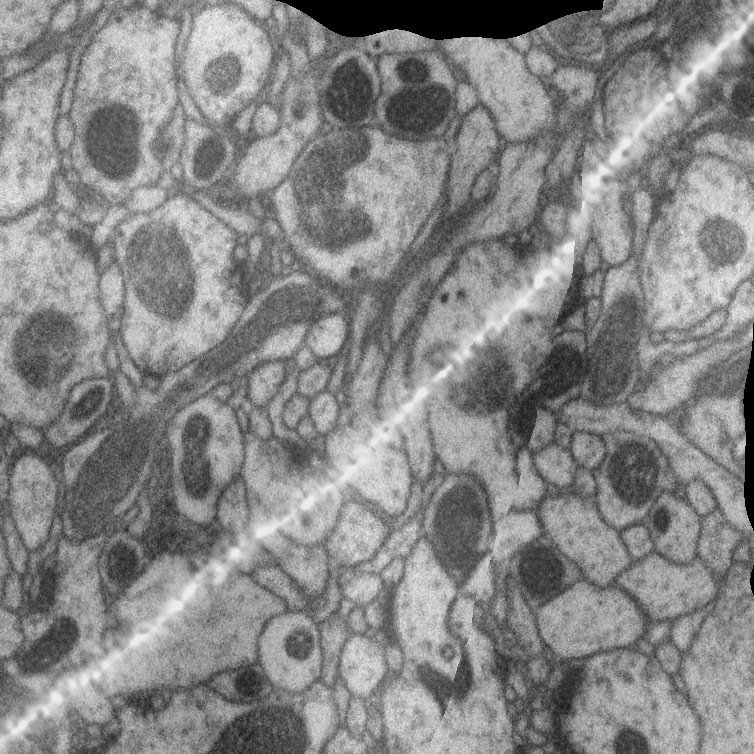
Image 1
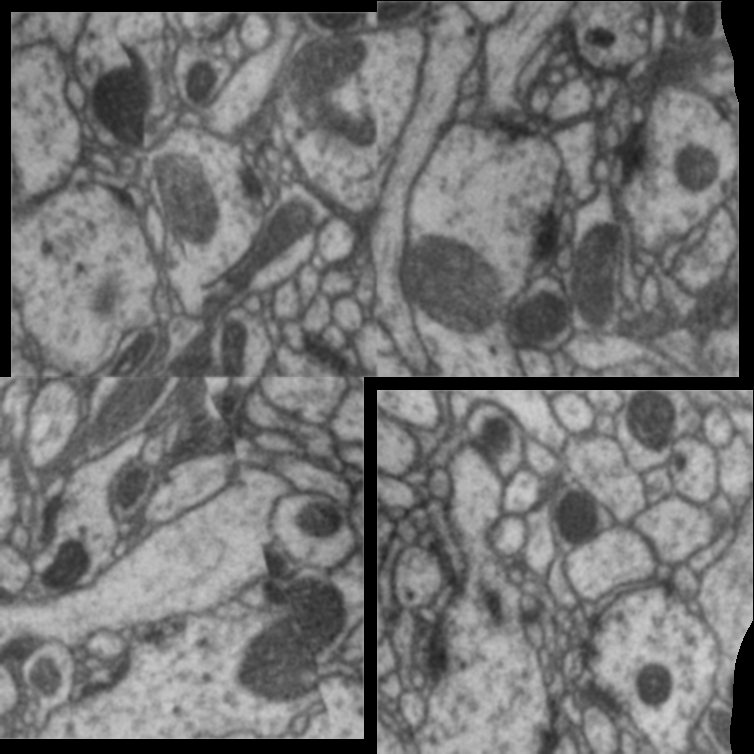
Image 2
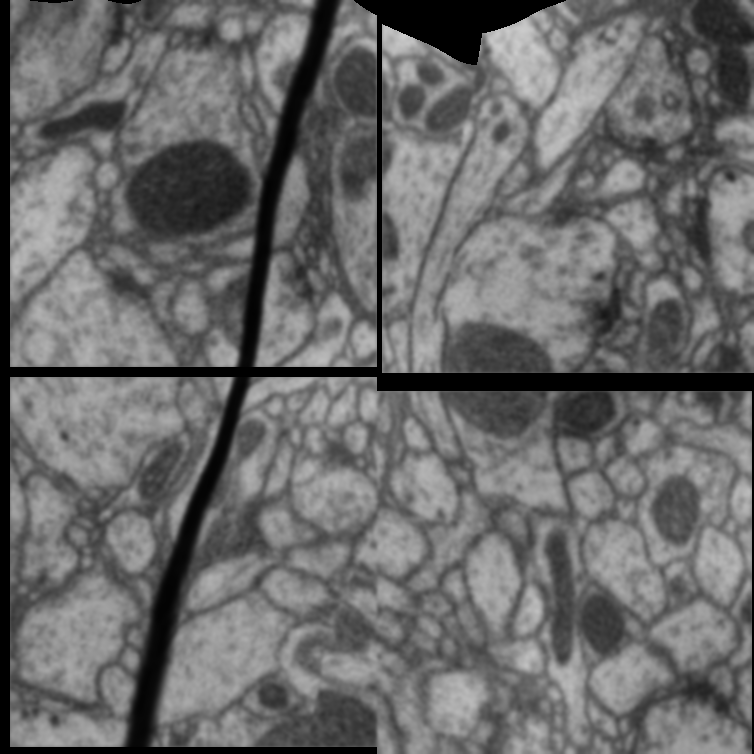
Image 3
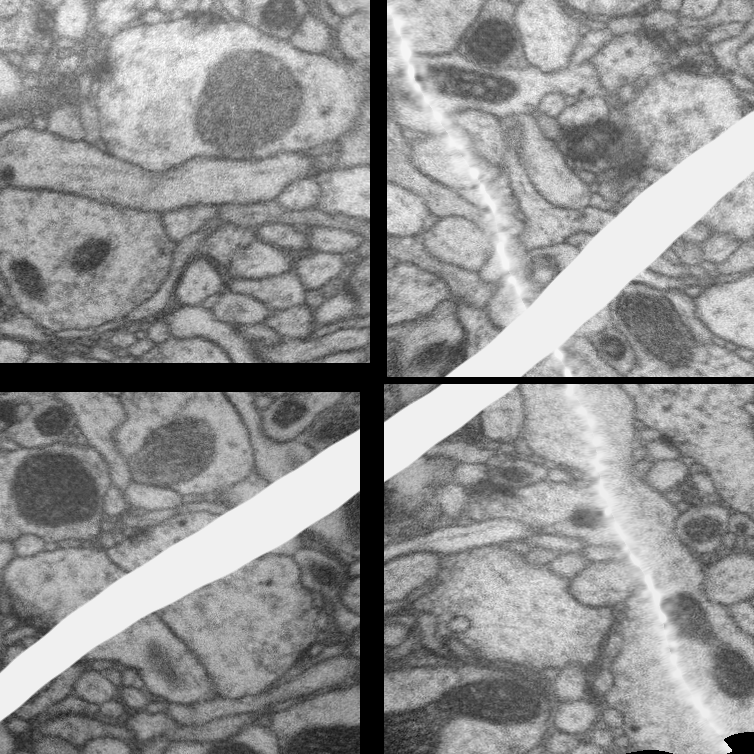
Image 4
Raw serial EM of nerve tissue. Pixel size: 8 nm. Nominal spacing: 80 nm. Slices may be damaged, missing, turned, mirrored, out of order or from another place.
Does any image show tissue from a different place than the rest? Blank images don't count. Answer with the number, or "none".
none

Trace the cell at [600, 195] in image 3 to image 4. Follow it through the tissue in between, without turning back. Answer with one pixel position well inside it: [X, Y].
[73, 19]

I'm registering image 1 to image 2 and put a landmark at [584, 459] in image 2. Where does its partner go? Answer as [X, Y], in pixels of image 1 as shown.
[556, 512]

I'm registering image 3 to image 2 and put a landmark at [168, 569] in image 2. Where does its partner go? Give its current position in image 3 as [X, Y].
[184, 668]

